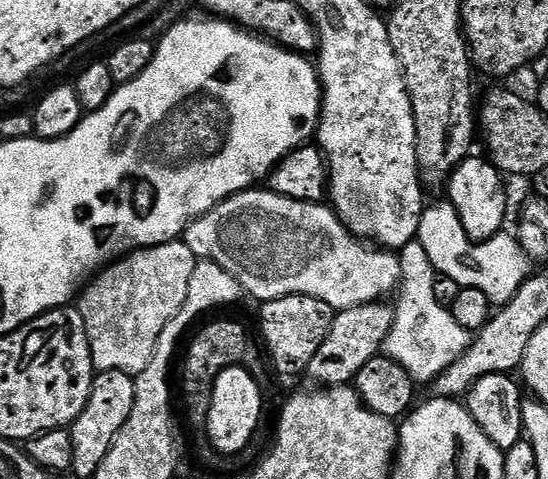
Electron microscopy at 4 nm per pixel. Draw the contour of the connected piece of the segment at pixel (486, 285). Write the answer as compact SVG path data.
M451 202L436 203L425 210L420 219L418 244L426 258L432 262L433 272L454 277L458 285L482 289L494 305L509 303L518 289L530 277L530 256L520 246L519 239L512 233L501 233L479 241L471 239L462 225L460 215Z

